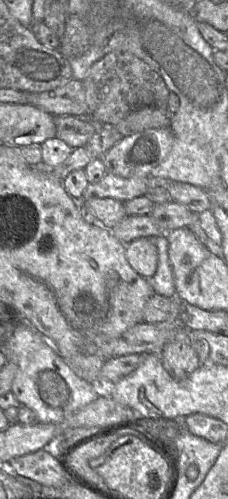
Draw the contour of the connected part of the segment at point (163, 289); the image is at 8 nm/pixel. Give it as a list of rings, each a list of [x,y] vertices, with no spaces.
[[[166,233],[150,237],[157,247],[158,265],[155,275],[149,279],[155,294],[176,298],[176,288],[172,268],[168,259],[168,240]]]

